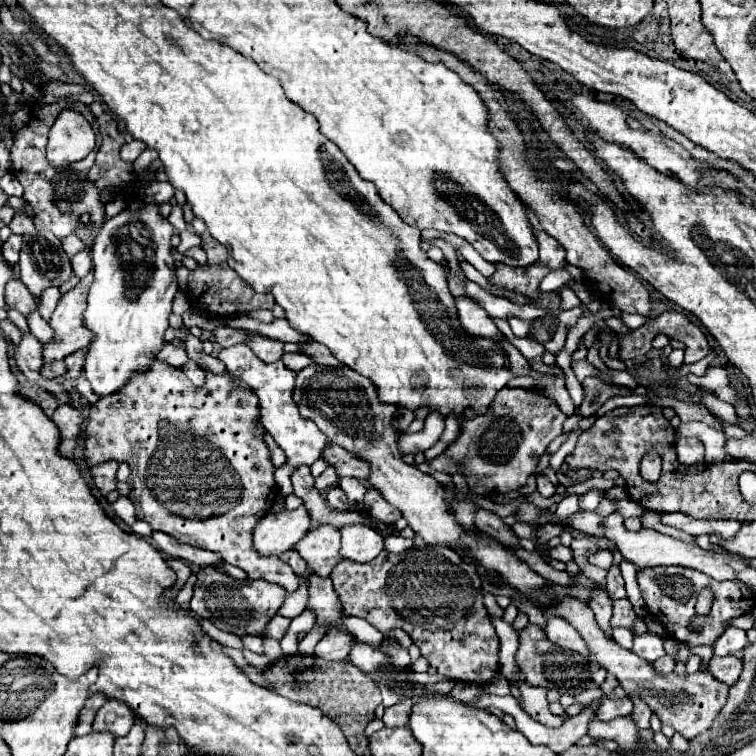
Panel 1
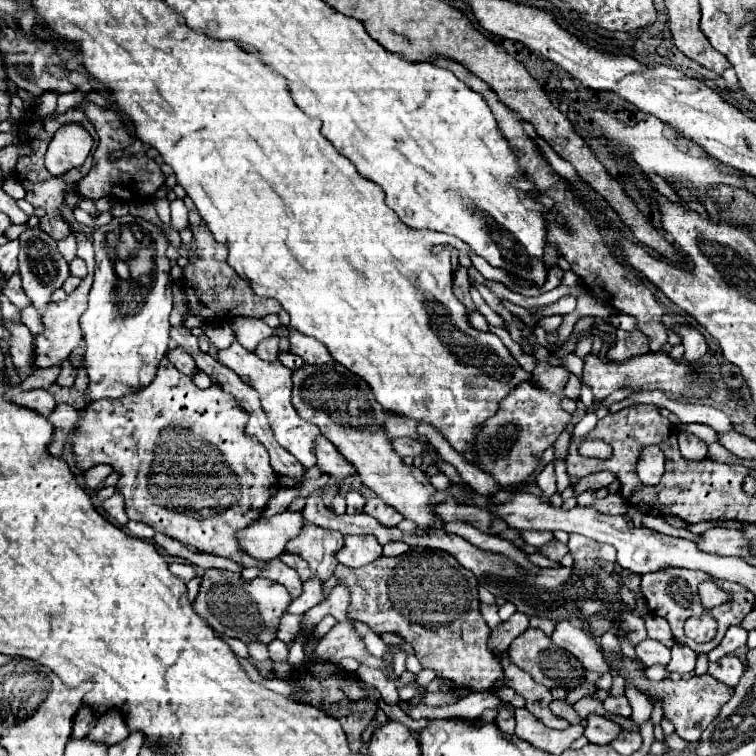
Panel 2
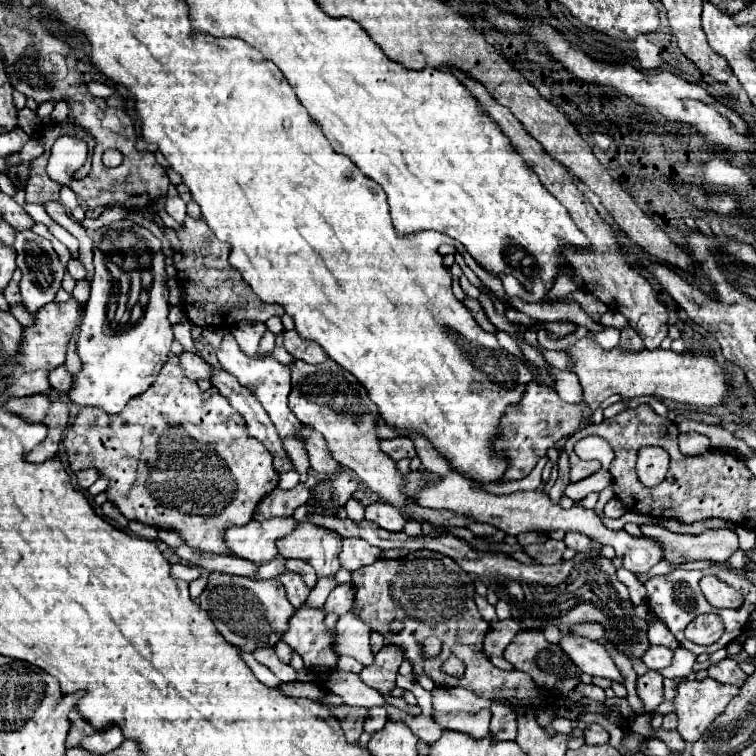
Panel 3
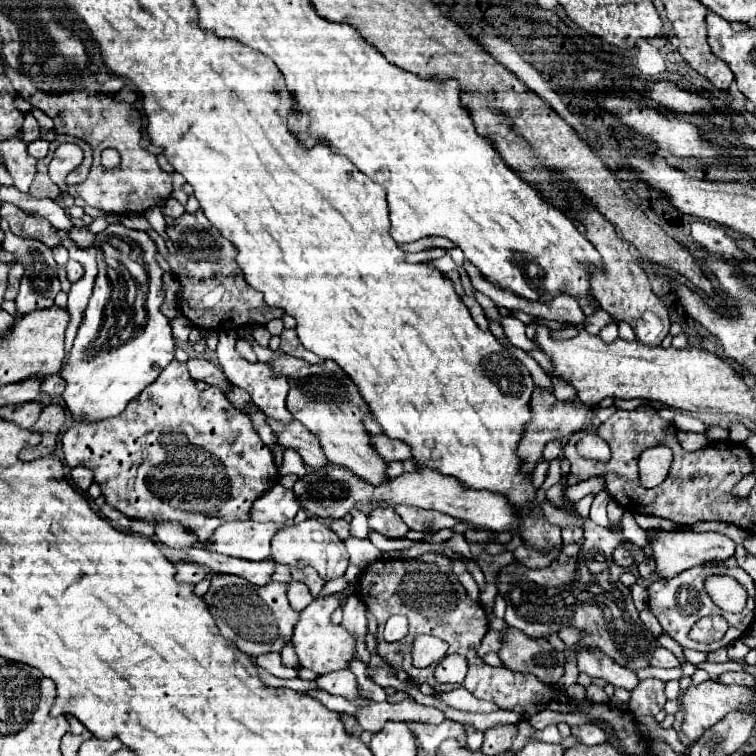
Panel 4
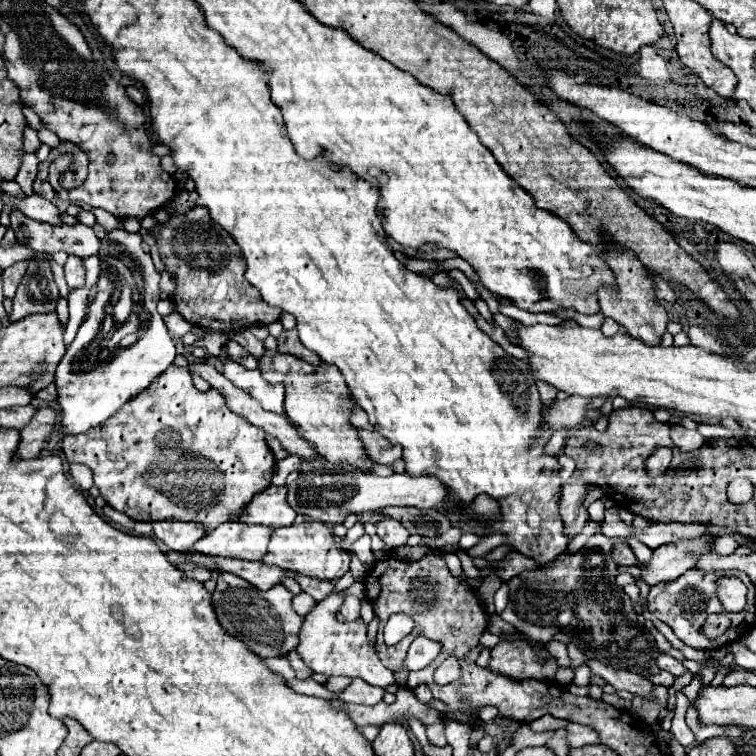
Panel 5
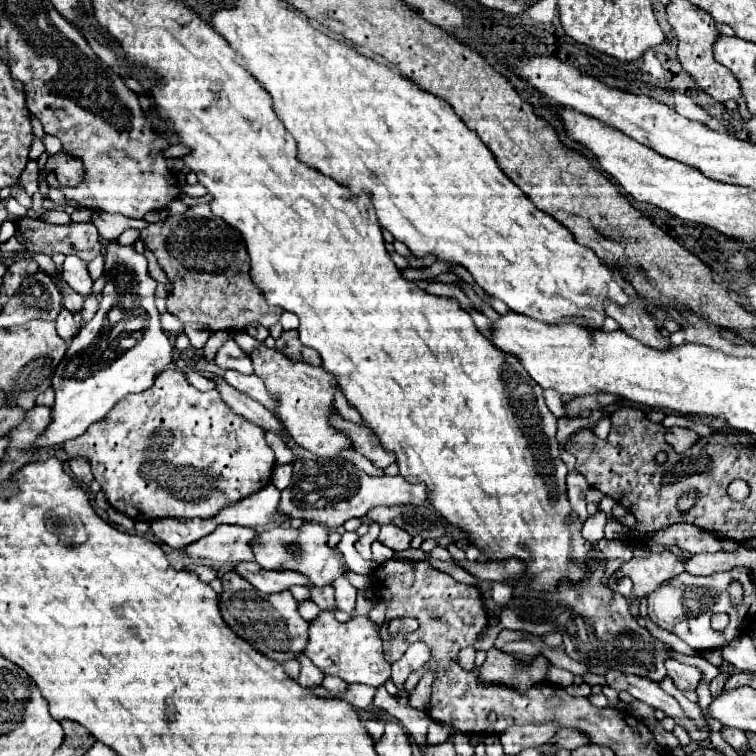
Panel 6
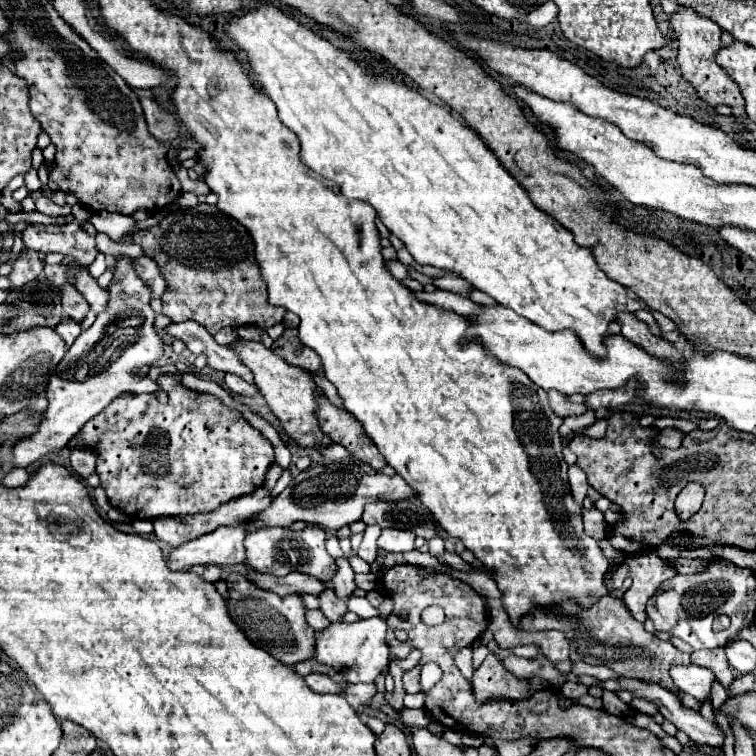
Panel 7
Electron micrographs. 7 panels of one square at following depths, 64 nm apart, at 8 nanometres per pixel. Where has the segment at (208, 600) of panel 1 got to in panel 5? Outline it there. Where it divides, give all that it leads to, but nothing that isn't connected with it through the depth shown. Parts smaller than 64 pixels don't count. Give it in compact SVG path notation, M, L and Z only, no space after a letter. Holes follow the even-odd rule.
M222 574L212 592L212 606L220 626L230 636L242 640L260 658L286 656L290 650L296 648L302 616L292 610L290 600L292 594L282 584L276 584L272 590L264 592L264 590L256 590L256 586L232 574Z

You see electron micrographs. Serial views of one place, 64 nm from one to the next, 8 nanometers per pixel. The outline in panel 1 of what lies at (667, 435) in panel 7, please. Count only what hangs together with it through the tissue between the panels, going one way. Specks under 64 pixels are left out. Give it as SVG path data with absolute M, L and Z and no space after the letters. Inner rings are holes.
M680 438L676 442L678 458L680 462L692 466L692 464L704 464L704 444L698 438Z

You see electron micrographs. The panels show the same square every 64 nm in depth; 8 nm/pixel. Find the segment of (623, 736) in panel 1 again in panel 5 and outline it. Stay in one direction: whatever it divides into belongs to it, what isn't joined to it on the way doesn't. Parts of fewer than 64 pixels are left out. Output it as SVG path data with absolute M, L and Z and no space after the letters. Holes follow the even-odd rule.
M568 724L568 746L570 748L578 748L578 746L586 746L586 744L598 744L598 732L590 726L582 726L582 724Z

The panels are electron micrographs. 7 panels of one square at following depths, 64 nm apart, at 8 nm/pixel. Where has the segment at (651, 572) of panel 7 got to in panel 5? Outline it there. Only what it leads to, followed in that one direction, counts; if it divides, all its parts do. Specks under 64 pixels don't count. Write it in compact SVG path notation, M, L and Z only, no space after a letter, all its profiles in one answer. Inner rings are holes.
M704 536L704 538L690 538L690 540L678 540L670 544L662 544L654 550L654 556L650 562L640 566L640 580L648 582L650 586L658 582L670 582L678 576L682 576L686 570L690 570L702 554L716 552L722 556L732 554L732 538L728 536Z

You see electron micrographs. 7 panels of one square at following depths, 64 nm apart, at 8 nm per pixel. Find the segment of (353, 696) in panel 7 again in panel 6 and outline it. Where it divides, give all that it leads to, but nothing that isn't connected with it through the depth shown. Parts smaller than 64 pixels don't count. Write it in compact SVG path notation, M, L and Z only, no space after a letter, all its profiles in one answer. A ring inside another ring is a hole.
M326 675L322 685L326 688L332 695L337 695L338 693L342 693L346 691L348 687L348 683L344 682L344 680L335 677Z

